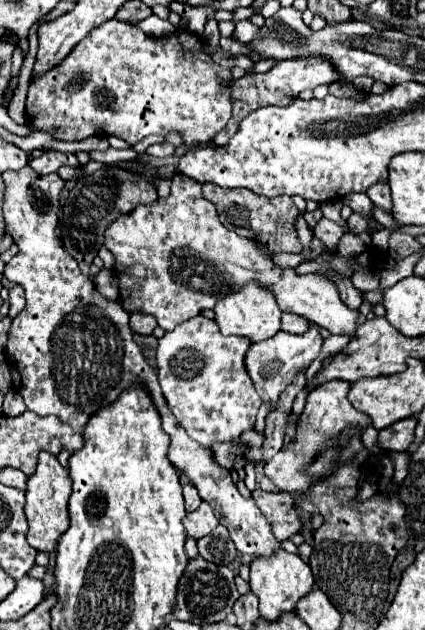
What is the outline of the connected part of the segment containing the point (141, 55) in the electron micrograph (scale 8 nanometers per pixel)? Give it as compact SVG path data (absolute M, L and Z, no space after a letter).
M112 18L92 28L62 64L32 78L26 112L36 130L62 130L54 134L60 140L114 134L136 144L150 134L178 132L184 146L202 146L230 120L230 88L220 88L222 80L232 82L230 70L228 52L210 48L190 32L152 38Z

